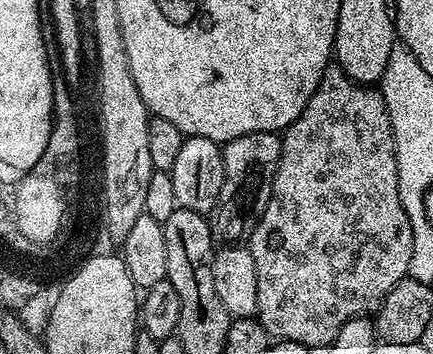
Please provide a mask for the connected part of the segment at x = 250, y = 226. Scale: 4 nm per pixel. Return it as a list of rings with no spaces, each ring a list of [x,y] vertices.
[[[272,131],[248,133],[244,137],[236,137],[222,147],[224,185],[220,185],[220,197],[216,201],[213,211],[208,215],[210,232],[214,235],[215,240],[226,245],[238,245],[253,233],[254,226],[258,224],[264,213],[264,205],[268,205],[268,197],[272,197],[272,181],[276,177],[276,169],[280,165],[281,156],[281,138]]]

